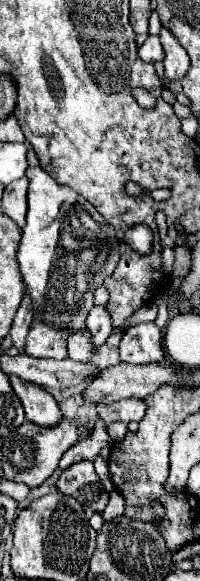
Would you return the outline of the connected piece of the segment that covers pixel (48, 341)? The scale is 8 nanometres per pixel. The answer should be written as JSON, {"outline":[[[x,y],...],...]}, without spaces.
{"outline":[[[29,166],[25,176],[29,178],[27,188],[27,224],[23,226],[21,244],[17,250],[17,260],[21,266],[23,282],[31,292],[33,300],[33,322],[25,342],[25,354],[33,358],[67,358],[65,336],[77,328],[85,328],[85,314],[93,308],[93,292],[103,284],[105,276],[113,274],[119,260],[119,240],[115,228],[105,222],[105,218],[75,190],[57,184],[39,166]]]}

